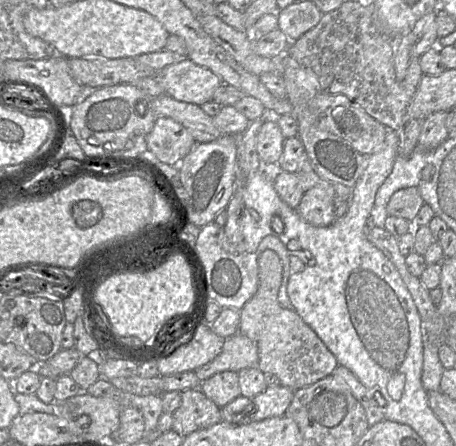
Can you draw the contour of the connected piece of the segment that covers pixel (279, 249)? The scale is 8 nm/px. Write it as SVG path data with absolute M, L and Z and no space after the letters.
M268 235L254 253L257 253L258 288L240 310L238 333L257 345L258 369L275 374L280 385L294 391L331 375L338 366L335 356L295 311L283 308L277 299L283 273L290 275L288 250L278 237Z

